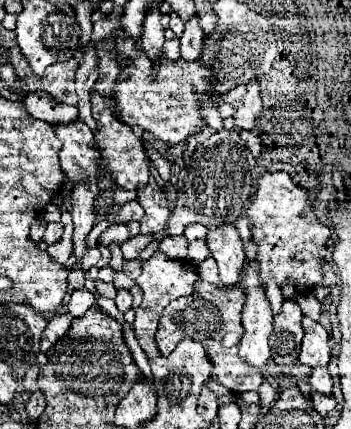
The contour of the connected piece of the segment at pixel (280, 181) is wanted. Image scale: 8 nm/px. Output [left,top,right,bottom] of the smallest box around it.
[246,171,332,293]

